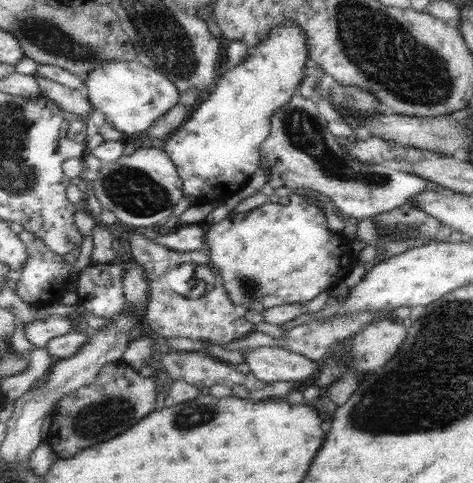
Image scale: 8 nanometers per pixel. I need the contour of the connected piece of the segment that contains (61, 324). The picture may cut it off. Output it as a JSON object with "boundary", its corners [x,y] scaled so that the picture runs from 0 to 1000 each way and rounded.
{"boundary":[[[101,652],[76,663],[76,671],[55,679],[55,702],[63,702],[76,720],[97,723],[106,704],[154,687],[156,671],[144,654]]]}

